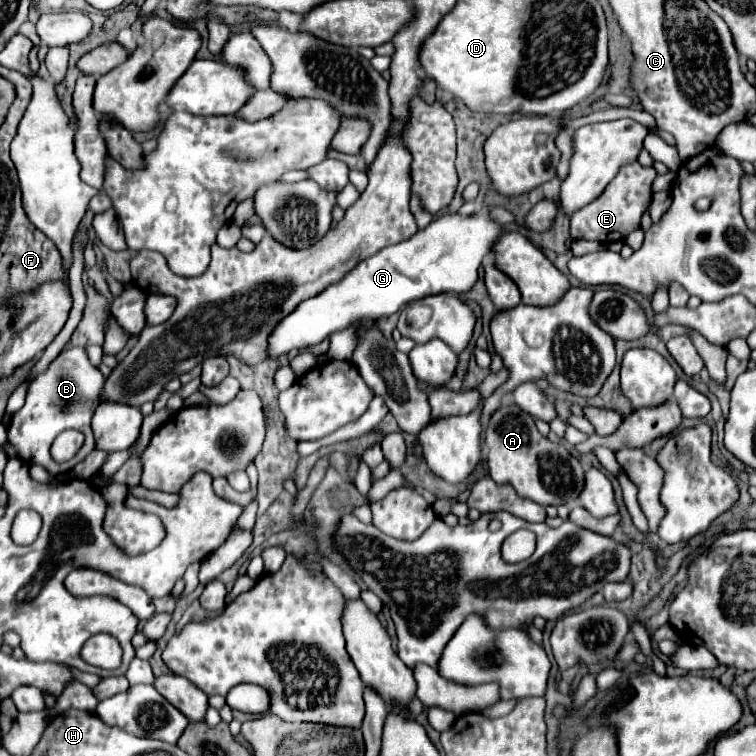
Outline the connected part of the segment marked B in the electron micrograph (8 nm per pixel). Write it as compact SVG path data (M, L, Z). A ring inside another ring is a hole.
M81 347L63 349L61 355L47 367L47 371L33 379L25 405L17 413L13 413L7 429L9 441L19 449L19 455L27 465L37 463L37 465L43 465L47 471L59 475L59 473L71 471L79 461L83 461L95 449L91 417L99 405L99 391L103 387L103 381L105 377L97 367L91 365L85 349ZM65 429L81 431L85 435L85 441L73 459L65 463L57 463L55 459L51 459L49 449L53 439Z

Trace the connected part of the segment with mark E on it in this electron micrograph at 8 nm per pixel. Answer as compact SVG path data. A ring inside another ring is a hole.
M639 163L623 165L615 179L605 187L605 191L587 207L581 207L571 215L571 235L573 239L591 239L603 245L623 241L631 231L639 227L639 219L651 201L651 183L657 176L653 167L641 167Z

